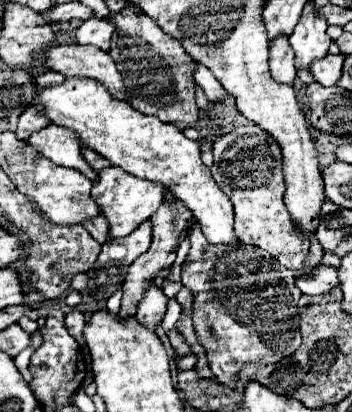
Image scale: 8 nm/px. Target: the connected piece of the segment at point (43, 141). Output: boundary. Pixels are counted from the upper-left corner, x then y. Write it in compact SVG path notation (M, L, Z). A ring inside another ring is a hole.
M49 125L49 127L41 129L41 131L31 133L27 143L33 145L41 155L49 157L53 163L57 163L61 167L77 169L87 179L91 179L93 183L97 181L99 175L85 161L85 157L81 153L81 139L71 129Z

